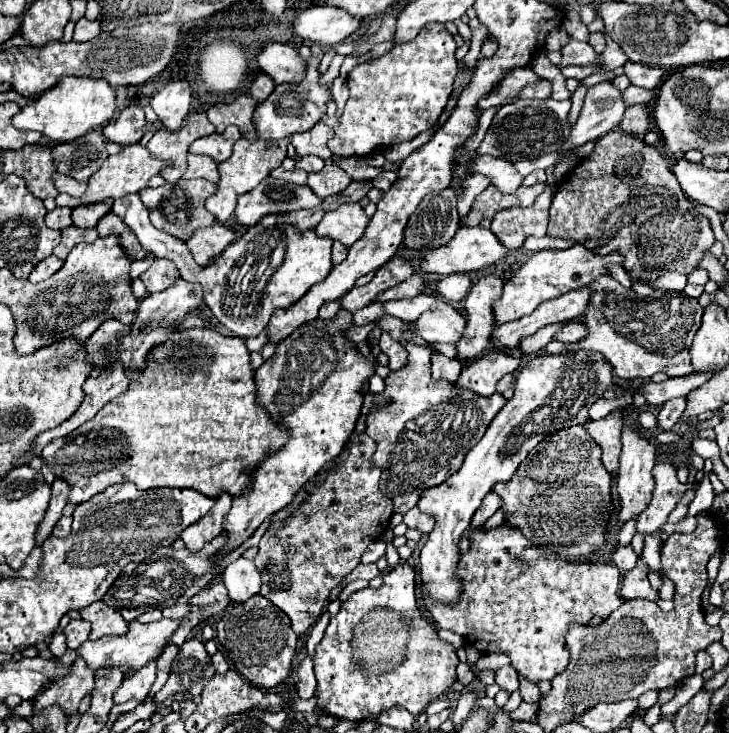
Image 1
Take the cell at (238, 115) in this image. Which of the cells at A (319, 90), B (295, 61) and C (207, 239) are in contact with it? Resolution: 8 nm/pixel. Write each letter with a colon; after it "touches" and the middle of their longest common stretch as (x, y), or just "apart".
A: touches (252, 121)
B: apart
C: apart

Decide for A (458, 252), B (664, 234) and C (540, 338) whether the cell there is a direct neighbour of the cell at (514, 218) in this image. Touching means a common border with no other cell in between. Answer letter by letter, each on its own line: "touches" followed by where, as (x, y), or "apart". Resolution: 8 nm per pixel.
A: touches (498, 240)
B: touches (549, 209)
C: apart

